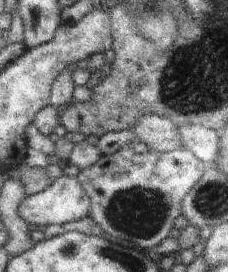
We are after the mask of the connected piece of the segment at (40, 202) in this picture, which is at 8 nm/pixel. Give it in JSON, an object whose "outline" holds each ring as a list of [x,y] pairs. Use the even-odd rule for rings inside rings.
{"outline":[[[61,176],[41,192],[27,196],[18,213],[33,228],[65,224],[87,215],[90,200],[76,177]]]}

